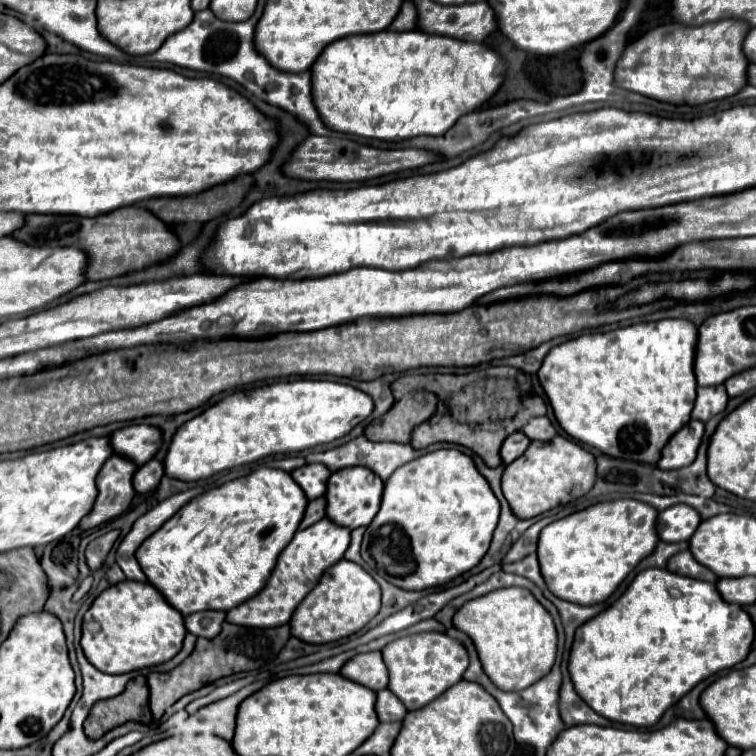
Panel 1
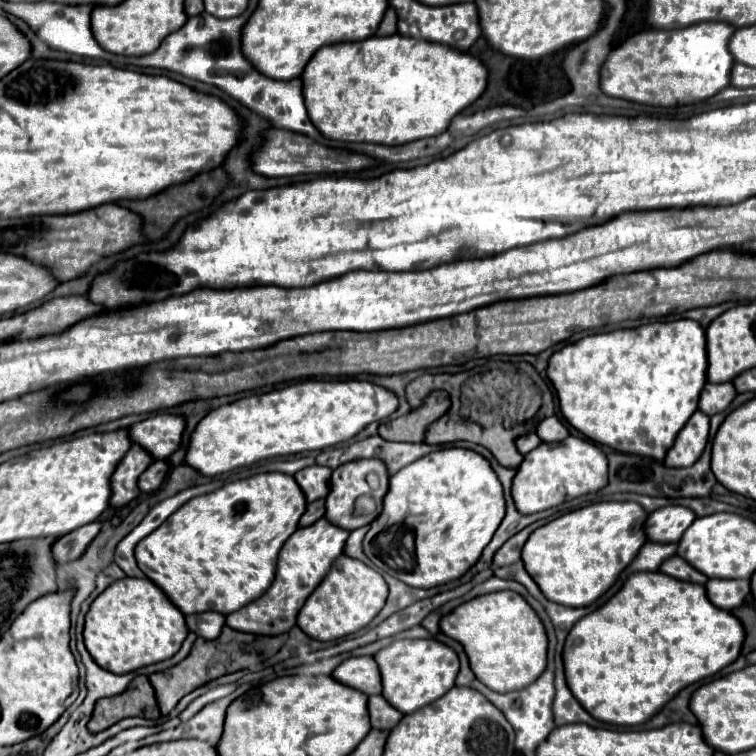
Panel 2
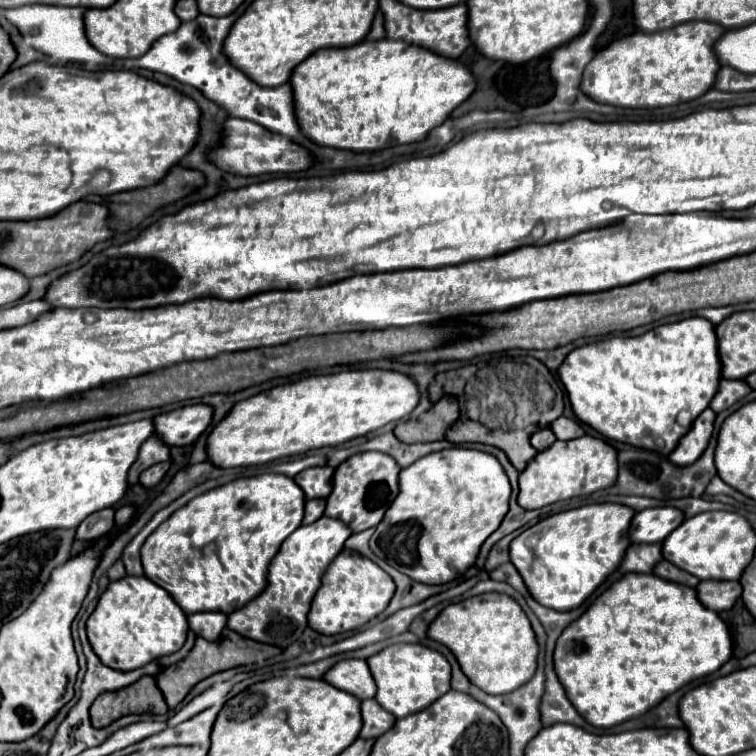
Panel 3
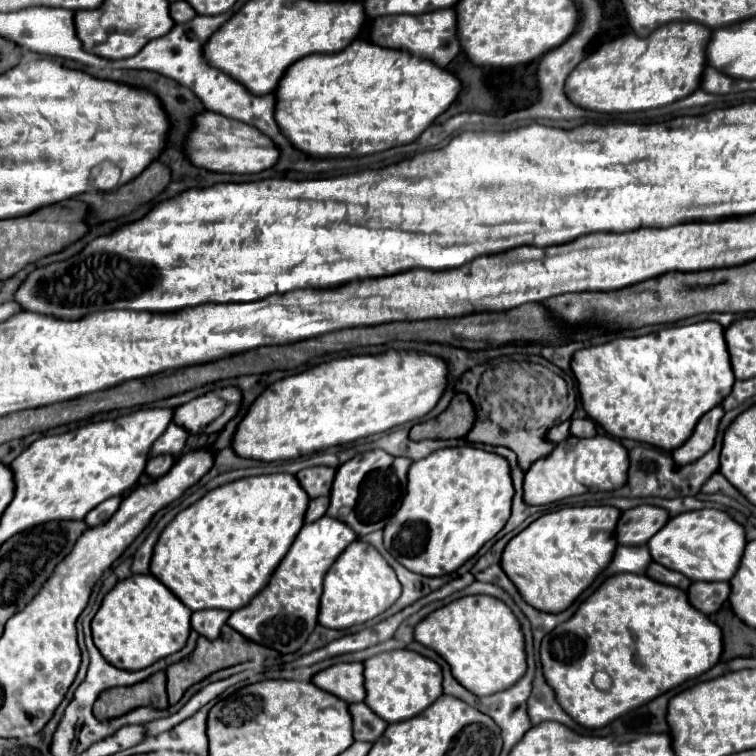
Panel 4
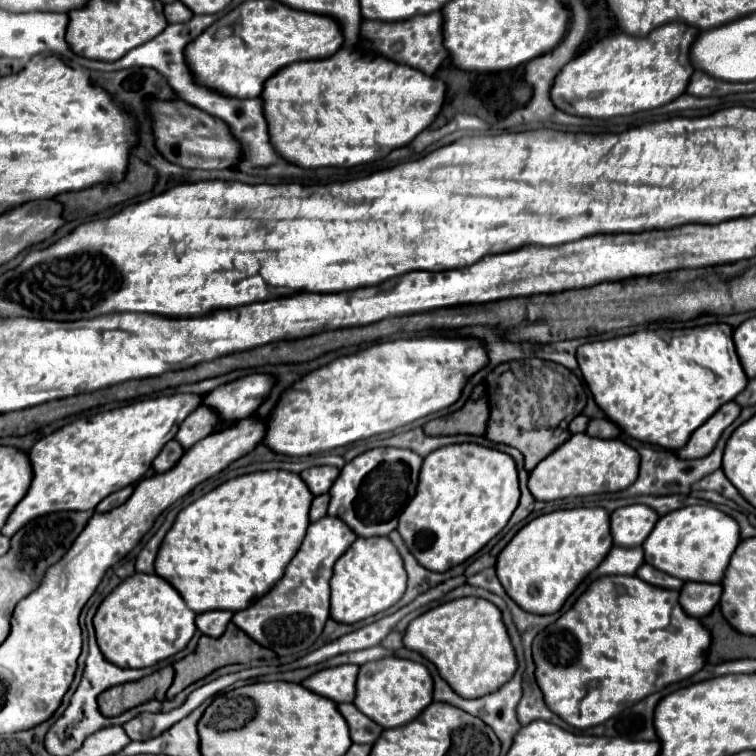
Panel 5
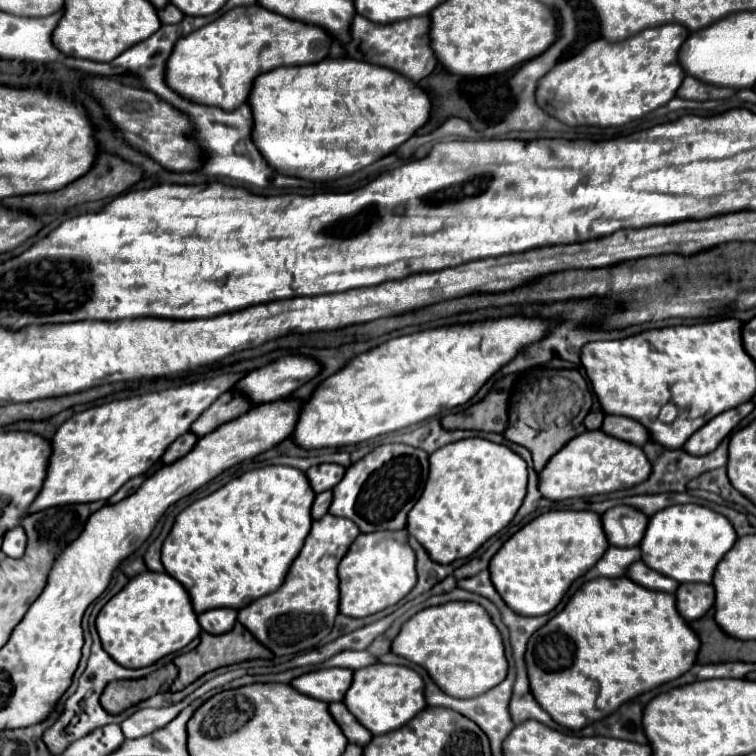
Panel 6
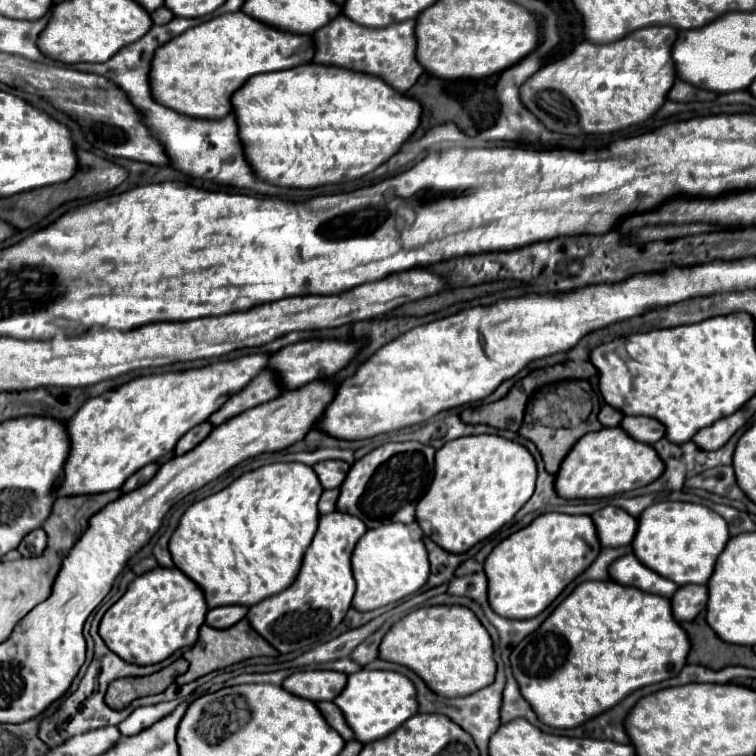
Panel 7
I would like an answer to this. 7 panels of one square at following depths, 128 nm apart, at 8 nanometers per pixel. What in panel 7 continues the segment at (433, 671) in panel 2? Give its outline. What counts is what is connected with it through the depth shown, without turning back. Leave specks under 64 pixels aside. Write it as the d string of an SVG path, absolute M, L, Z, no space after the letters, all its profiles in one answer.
M360 670L348 676L348 684L344 692L334 700L334 704L344 712L348 726L354 730L356 738L362 744L374 742L378 738L388 736L408 718L418 712L416 688L410 678L400 672L390 670Z

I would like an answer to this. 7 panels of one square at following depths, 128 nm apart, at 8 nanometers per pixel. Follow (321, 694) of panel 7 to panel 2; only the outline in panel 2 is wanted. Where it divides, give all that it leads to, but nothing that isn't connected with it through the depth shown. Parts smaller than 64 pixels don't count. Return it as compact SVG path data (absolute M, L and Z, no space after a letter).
M374 656L348 658L332 672L332 676L346 686L366 692L368 696L382 692L382 678Z

